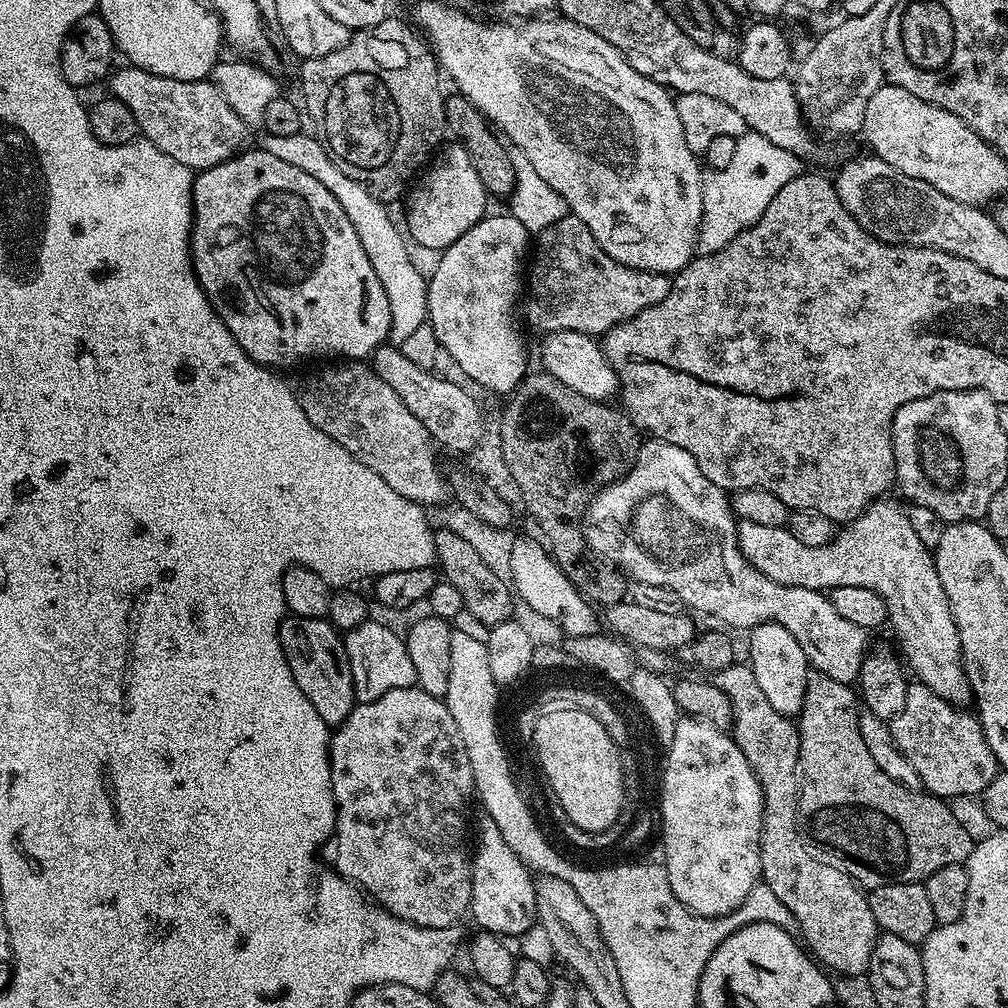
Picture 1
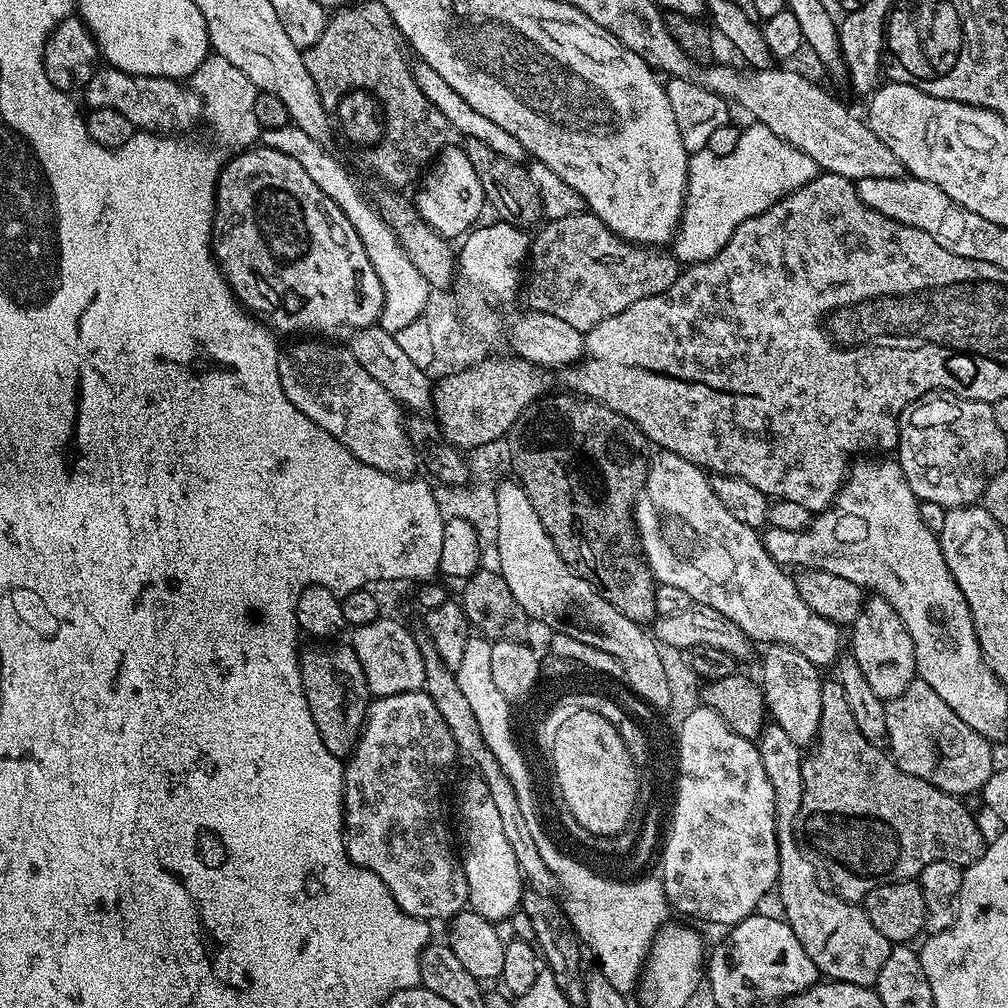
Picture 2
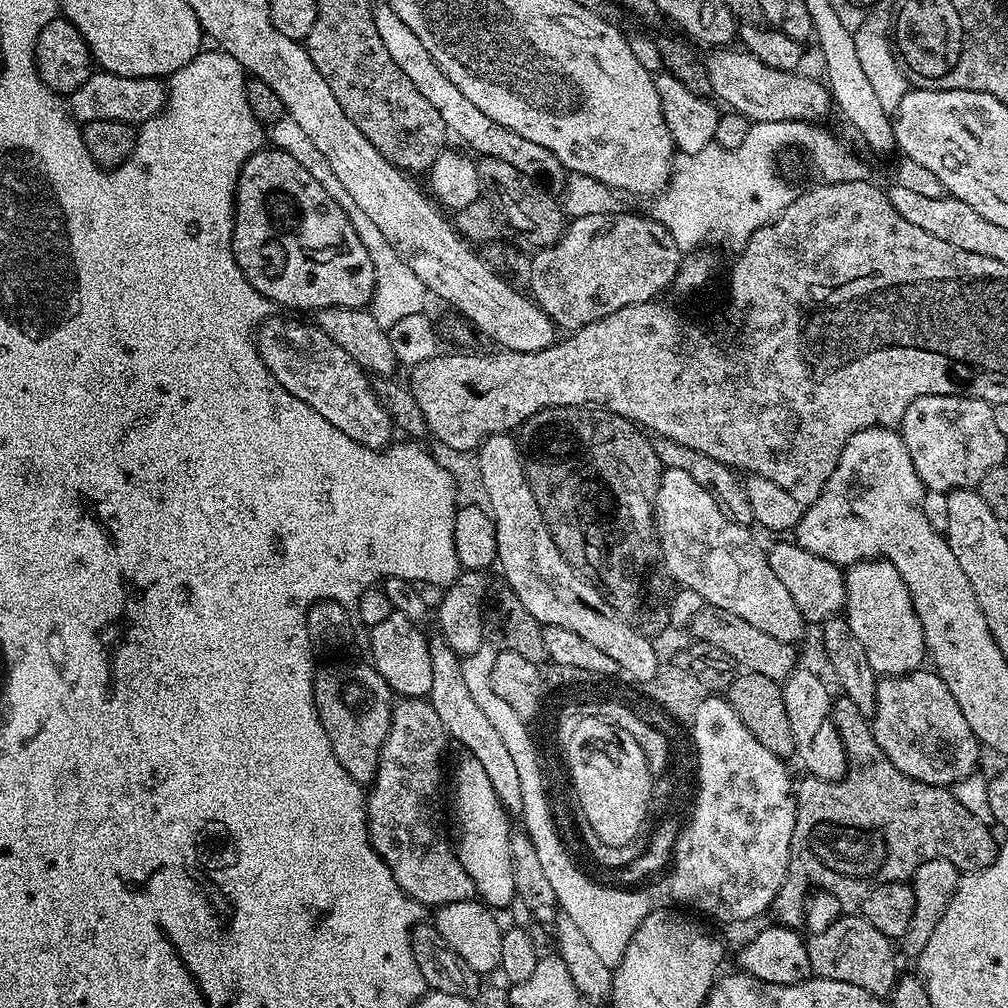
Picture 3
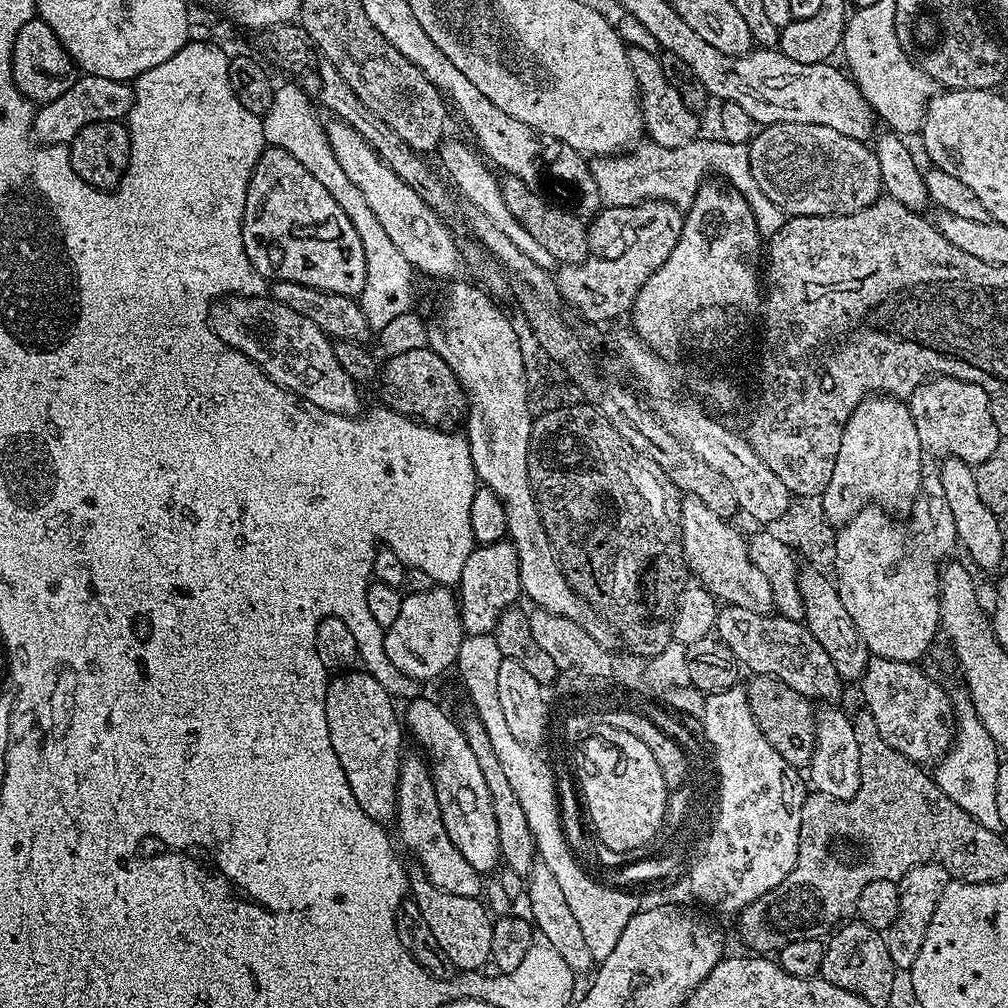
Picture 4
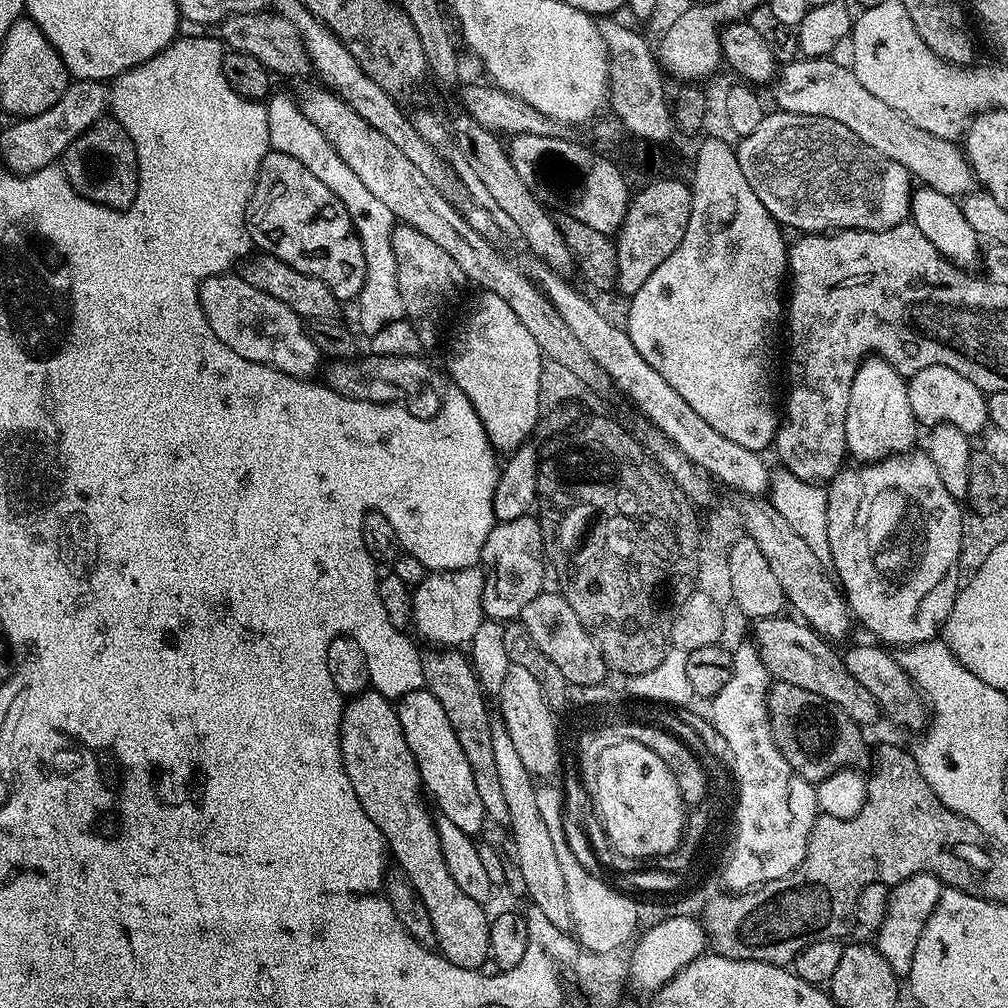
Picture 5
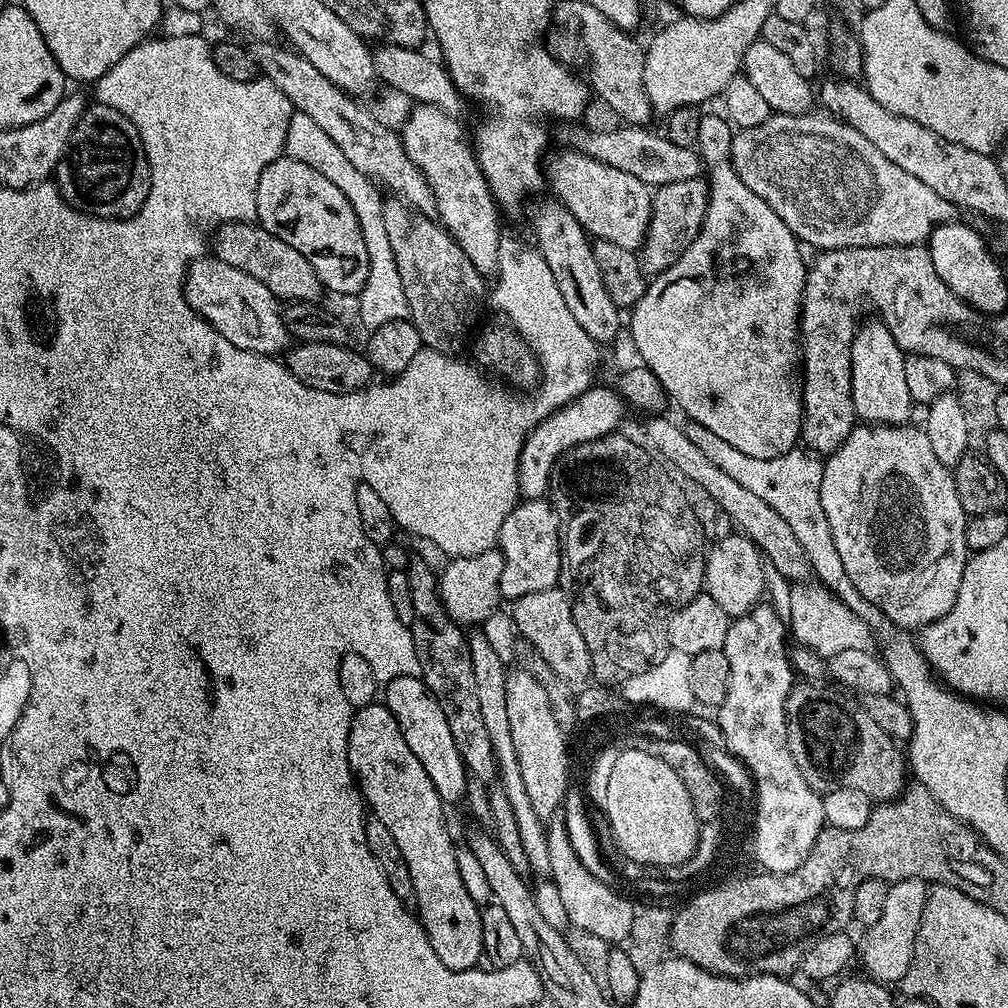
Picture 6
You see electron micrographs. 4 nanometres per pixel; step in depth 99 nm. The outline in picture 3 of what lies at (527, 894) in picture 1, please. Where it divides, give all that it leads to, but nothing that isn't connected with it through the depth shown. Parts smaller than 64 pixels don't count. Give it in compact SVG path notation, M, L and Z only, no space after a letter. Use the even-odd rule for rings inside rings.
M460 754L452 772L450 840L456 849L458 862L462 862L462 870L466 870L470 882L474 882L476 896L493 910L501 910L516 900L514 866L510 866L512 832L508 820L510 814L502 806L498 794L494 794L494 786L490 786L490 777L478 763L478 758Z

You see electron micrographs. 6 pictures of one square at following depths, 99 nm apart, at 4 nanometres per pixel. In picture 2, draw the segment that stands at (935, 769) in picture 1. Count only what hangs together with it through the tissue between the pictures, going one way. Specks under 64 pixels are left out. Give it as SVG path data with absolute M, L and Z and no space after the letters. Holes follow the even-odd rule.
M915 679L893 700L885 703L887 751L896 765L930 786L948 792L952 796L968 798L971 792L979 793L994 770L992 764L993 745L978 730L970 730L926 682Z

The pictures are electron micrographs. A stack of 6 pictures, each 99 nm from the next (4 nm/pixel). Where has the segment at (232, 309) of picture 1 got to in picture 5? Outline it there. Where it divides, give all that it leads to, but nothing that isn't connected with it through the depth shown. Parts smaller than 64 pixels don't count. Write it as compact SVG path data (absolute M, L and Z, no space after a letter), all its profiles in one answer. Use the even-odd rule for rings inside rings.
M271 150L262 158L246 219L248 238L261 253L326 282L337 301L355 301L359 297L362 282L366 282L366 258L362 258L362 242L350 222L350 214L298 158Z

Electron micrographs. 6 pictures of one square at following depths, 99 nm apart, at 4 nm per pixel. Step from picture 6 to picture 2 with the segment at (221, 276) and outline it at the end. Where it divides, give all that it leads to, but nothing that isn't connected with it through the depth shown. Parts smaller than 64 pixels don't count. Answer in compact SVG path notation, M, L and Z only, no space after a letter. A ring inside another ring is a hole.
M304 338L301 344L296 344L292 349L281 351L278 362L278 374L282 382L282 390L286 390L286 398L310 418L326 434L334 434L354 458L366 462L366 466L374 466L374 470L388 472L391 476L411 477L415 468L418 468L418 457L416 451L412 449L412 443L408 437L406 427L406 416L401 405L396 403L386 390L370 374L366 374L366 369L358 363L358 358L354 358L351 347L340 344L323 344L320 338Z

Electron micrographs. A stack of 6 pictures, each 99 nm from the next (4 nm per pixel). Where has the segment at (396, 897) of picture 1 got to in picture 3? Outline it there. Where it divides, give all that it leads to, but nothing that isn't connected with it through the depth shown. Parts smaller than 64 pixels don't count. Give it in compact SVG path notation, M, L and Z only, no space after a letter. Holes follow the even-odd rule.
M397 699L376 777L366 792L369 842L382 862L390 866L394 882L411 900L425 906L462 902L476 896L474 882L462 870L462 862L458 862L456 849L450 843L445 821L440 821L440 759L444 756L444 740L442 722L427 699Z

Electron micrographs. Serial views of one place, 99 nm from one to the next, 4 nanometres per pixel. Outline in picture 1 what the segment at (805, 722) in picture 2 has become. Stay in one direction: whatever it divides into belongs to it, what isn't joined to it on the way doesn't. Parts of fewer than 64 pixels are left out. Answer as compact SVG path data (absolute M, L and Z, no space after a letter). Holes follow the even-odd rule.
M759 624L751 629L748 636L747 663L752 669L754 678L758 678L758 687L770 706L778 710L778 714L789 718L799 717L802 710L802 702L806 698L806 682L810 665L806 654L802 654L802 646L798 646L798 638L786 630L786 626L778 624Z

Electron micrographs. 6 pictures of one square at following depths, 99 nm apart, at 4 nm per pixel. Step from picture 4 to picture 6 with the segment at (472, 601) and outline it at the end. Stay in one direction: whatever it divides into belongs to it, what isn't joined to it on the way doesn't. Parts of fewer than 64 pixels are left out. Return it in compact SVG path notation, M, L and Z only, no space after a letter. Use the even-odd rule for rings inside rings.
M547 499L517 503L506 514L498 541L498 550L504 556L504 573L500 579L500 595L509 601L522 598L522 594L534 594L534 590L555 588L560 584L560 542L562 516L555 512Z

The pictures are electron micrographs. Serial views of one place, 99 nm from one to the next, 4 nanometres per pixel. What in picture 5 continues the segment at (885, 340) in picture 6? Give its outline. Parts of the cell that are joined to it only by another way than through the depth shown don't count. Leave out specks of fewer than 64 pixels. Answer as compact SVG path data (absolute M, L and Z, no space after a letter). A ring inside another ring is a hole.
M871 355L863 360L854 374L854 386L850 386L850 402L846 410L847 455L856 462L884 460L887 456L899 456L909 451L916 440L918 425L914 410L910 410L908 382L897 368L881 356Z

